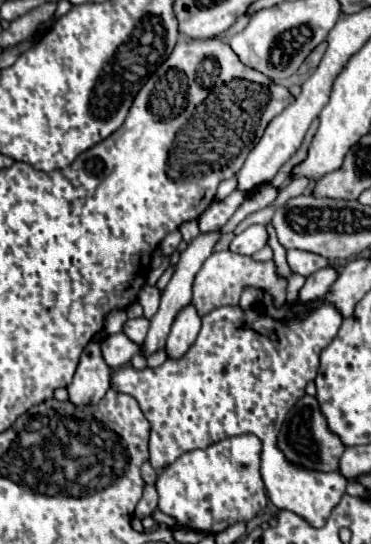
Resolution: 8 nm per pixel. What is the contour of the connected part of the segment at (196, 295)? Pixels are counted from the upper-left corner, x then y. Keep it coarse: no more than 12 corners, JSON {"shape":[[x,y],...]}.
{"shape":[[213,251],[193,281],[205,317],[235,307],[245,287],[285,305],[287,277],[275,261]]}

